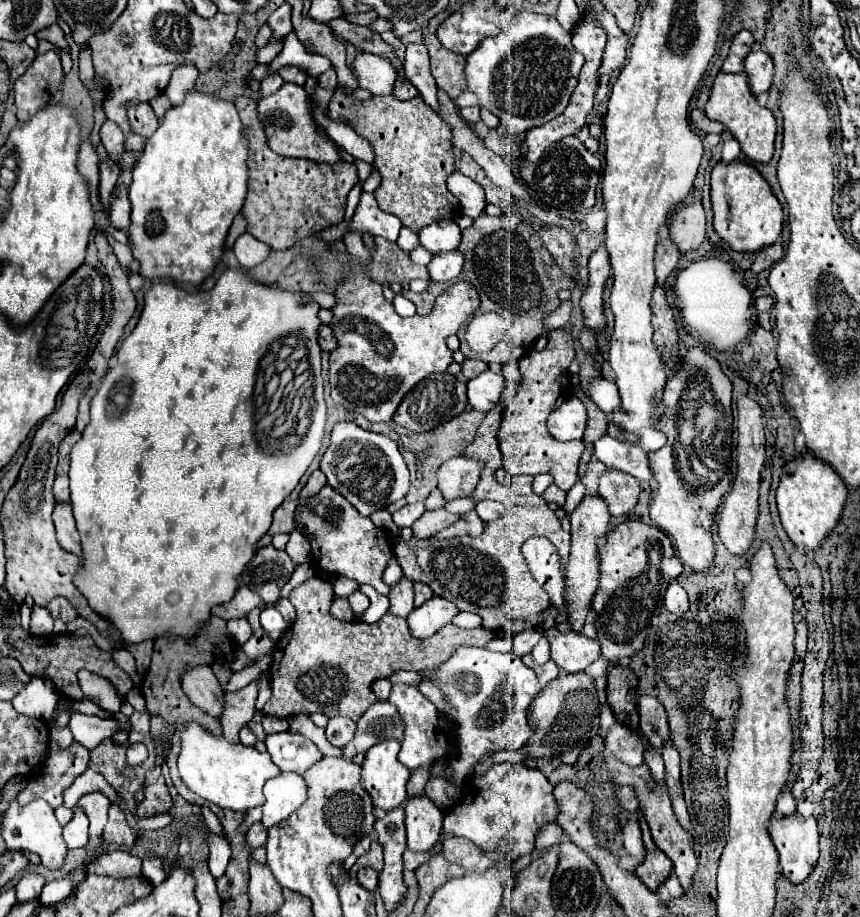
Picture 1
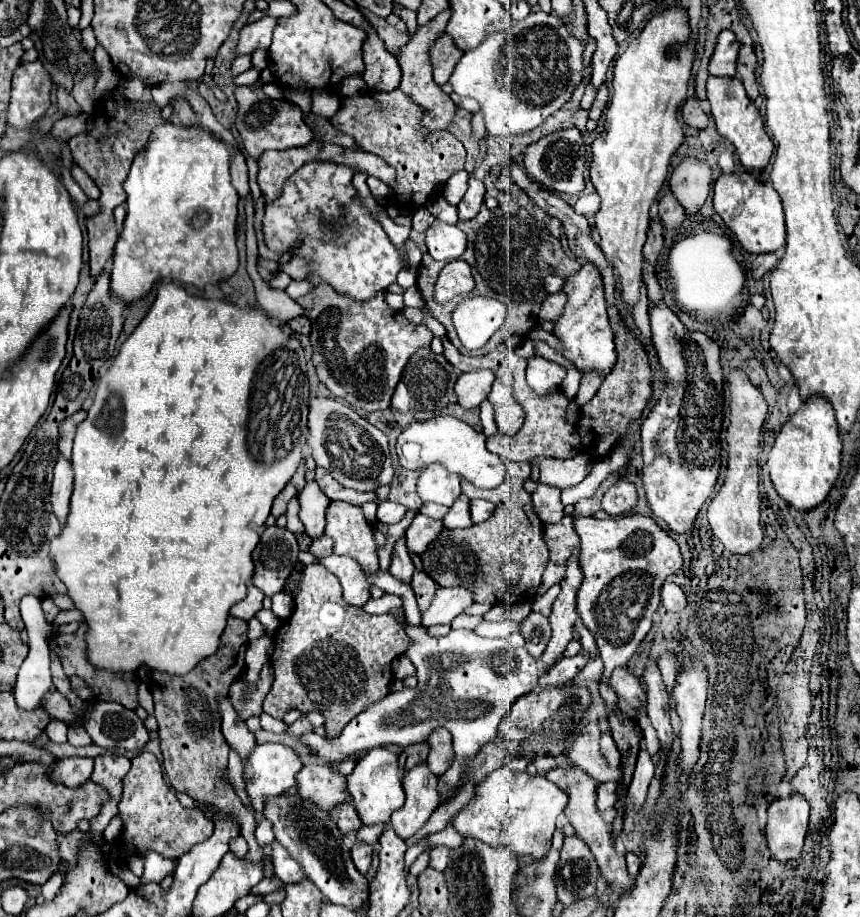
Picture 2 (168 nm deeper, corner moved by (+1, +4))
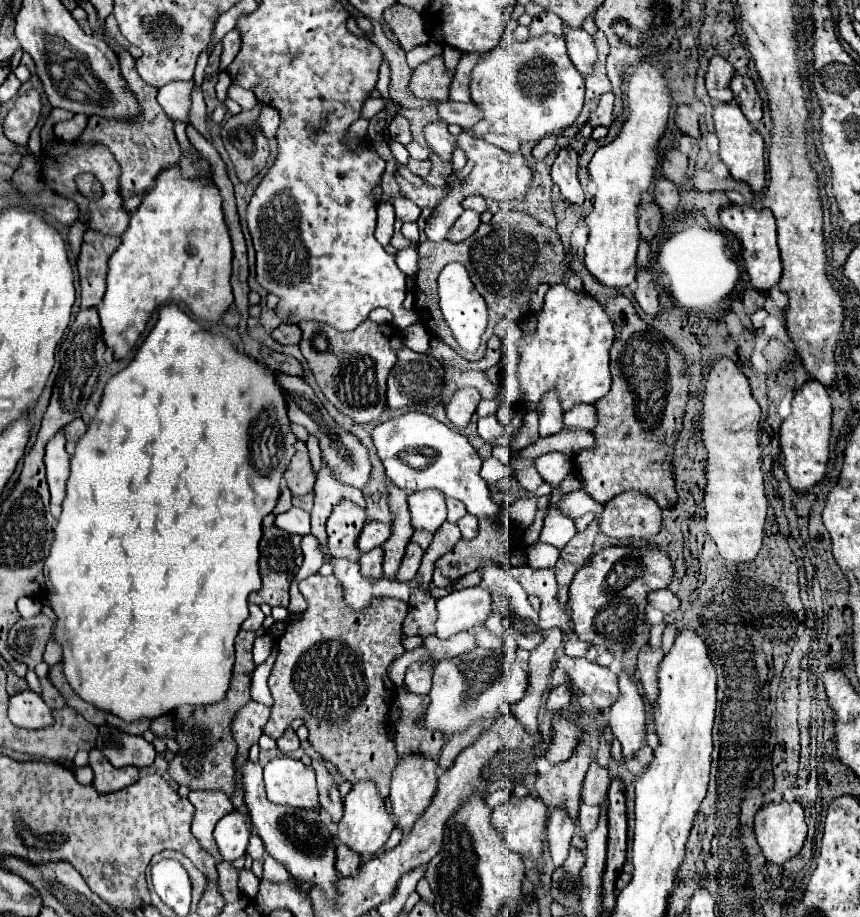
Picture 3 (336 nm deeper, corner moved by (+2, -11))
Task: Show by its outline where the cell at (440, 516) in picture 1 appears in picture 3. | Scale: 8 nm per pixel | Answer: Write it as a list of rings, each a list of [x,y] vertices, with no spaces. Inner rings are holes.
[[[411,542],[409,548],[407,548],[407,552],[405,552],[405,556],[403,556],[403,560],[401,560],[401,568],[397,568],[395,580],[399,580],[399,582],[409,582],[409,580],[413,580],[413,576],[415,576],[417,570],[419,570],[419,564],[421,564],[423,554],[425,554],[425,550],[419,548],[419,544],[413,544],[413,542]]]

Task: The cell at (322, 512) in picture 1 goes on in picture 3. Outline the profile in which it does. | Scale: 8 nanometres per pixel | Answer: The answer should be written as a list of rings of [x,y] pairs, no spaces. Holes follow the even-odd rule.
[[[341,500],[327,518],[327,544],[335,558],[357,562],[361,552],[355,542],[365,526],[365,510],[351,500]]]

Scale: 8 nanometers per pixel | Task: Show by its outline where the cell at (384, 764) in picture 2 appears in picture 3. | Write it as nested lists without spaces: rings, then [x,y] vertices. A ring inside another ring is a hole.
[[[359,782],[353,786],[353,790],[343,798],[343,818],[339,820],[337,836],[339,840],[349,846],[351,850],[359,852],[361,856],[373,856],[377,854],[383,844],[389,838],[389,832],[393,830],[395,820],[385,808],[385,800],[379,796],[373,782]]]

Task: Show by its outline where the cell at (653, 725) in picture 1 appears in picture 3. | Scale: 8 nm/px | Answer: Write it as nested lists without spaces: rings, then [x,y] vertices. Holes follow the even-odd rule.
[[[559,654],[557,668],[567,672],[571,684],[589,696],[595,708],[609,708],[619,696],[617,674],[609,668],[589,662],[587,658],[569,658],[565,654]]]

